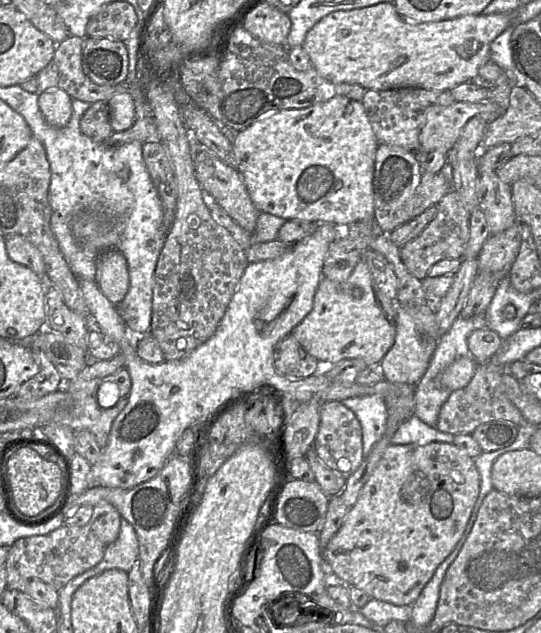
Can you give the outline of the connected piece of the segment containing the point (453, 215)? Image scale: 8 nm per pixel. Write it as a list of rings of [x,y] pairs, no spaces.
[[[451,189],[436,204],[437,213],[418,236],[400,248],[400,257],[407,270],[417,279],[427,277],[428,270],[446,259],[462,259],[469,240],[470,212],[465,208],[459,194]]]

